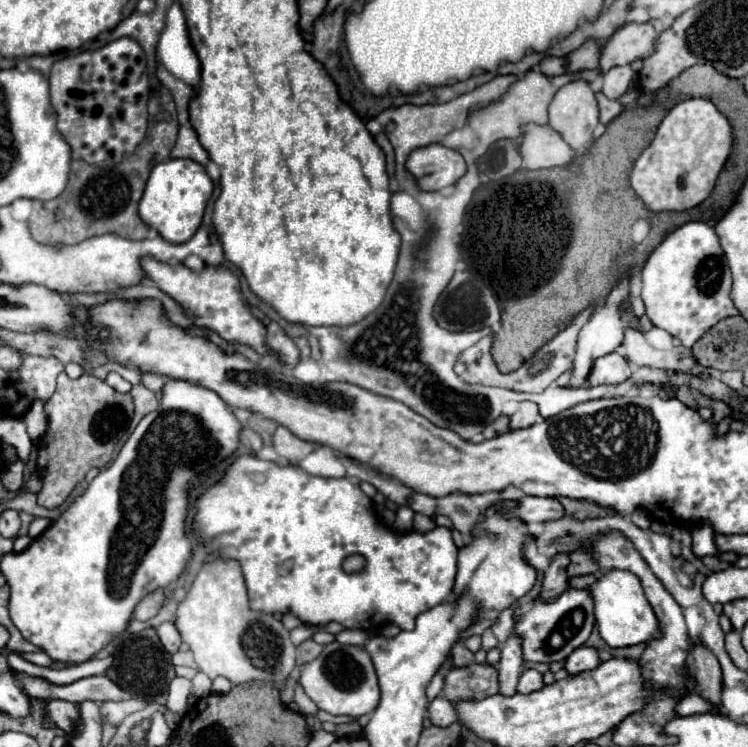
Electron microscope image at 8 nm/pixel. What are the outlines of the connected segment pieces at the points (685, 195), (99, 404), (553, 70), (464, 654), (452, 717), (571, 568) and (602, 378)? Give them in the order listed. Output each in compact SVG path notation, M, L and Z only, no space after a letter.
M706 99L678 103L660 123L654 141L638 157L630 185L652 211L684 211L702 203L732 151L728 119Z
M66 373L58 377L54 395L46 401L48 431L38 443L38 467L44 487L38 493L38 505L46 509L60 507L72 489L84 481L90 469L102 469L110 463L116 441L124 433L134 413L132 397L112 389L106 381L82 375L80 379L68 379Z
M544 57L544 59L540 61L538 69L540 69L544 75L548 75L548 77L560 75L560 73L564 73L564 59L562 59L562 57Z
M460 641L452 647L452 657L454 657L456 667L468 667L474 663L474 653Z
M438 695L438 697L428 705L428 713L430 713L432 725L436 725L436 727L450 727L452 723L458 721L458 715L456 715L454 705L452 705L444 695Z
M574 551L570 555L570 563L566 567L568 577L578 577L578 575L596 575L598 573L598 565L596 561L592 561L592 557L588 557L588 553L584 551Z
M610 353L600 357L588 377L588 385L590 387L598 387L598 385L618 385L622 381L626 381L632 375L628 363L618 355L618 353Z

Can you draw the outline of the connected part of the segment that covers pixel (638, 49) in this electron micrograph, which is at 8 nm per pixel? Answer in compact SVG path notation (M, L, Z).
M626 23L600 47L600 71L606 73L612 67L648 57L654 41L656 31L650 23Z

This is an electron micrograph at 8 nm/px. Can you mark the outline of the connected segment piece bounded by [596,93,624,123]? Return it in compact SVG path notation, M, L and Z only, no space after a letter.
M596 93L596 101L598 101L598 107L600 107L600 121L602 123L610 123L624 109L618 101L612 101L612 99L604 97L602 93Z

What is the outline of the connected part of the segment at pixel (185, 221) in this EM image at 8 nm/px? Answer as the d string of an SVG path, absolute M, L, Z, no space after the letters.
M168 159L158 165L154 165L150 179L146 183L144 195L140 199L140 217L148 227L154 227L160 231L162 237L168 237L168 241L184 243L188 241L196 229L200 227L206 203L212 195L212 179L208 177L204 165L192 161L192 159Z

